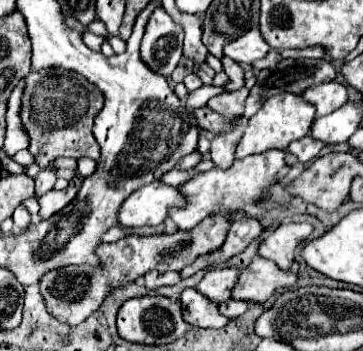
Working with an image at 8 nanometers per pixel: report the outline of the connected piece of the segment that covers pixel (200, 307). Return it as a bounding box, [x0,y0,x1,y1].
[180,288,228,328]

